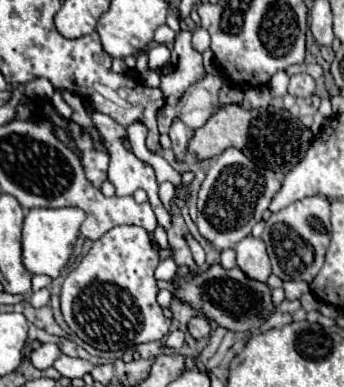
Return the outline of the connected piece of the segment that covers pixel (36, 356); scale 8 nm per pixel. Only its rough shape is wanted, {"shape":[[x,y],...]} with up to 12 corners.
{"shape":[[41,344],[31,352],[31,362],[47,370],[61,356],[57,344]]}

